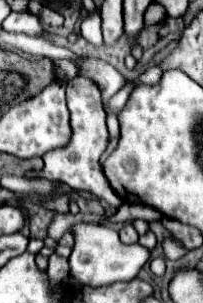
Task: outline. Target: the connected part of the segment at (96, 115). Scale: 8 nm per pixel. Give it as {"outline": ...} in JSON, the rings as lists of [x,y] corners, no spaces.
{"outline":[[[75,77],[67,83],[67,107],[71,113],[71,143],[59,151],[51,151],[47,155],[43,155],[45,167],[41,173],[35,175],[27,175],[27,177],[43,177],[43,179],[57,179],[63,181],[65,185],[69,185],[71,189],[79,189],[79,191],[89,191],[93,195],[97,195],[99,199],[107,201],[111,207],[119,207],[121,199],[119,195],[111,189],[103,167],[99,163],[101,153],[107,147],[107,125],[105,125],[105,109],[103,109],[103,101],[101,101],[101,91],[99,87],[87,79],[87,77]]]}

